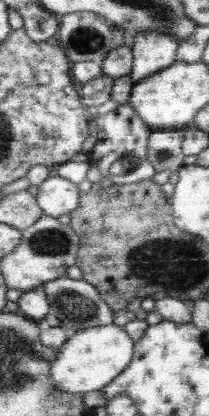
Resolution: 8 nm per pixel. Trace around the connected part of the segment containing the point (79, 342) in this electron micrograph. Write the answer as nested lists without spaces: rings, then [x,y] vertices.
[[[121,325],[99,326],[71,333],[70,338],[59,349],[59,355],[51,366],[52,379],[64,393],[85,395],[87,392],[102,391],[129,367],[137,346]]]

